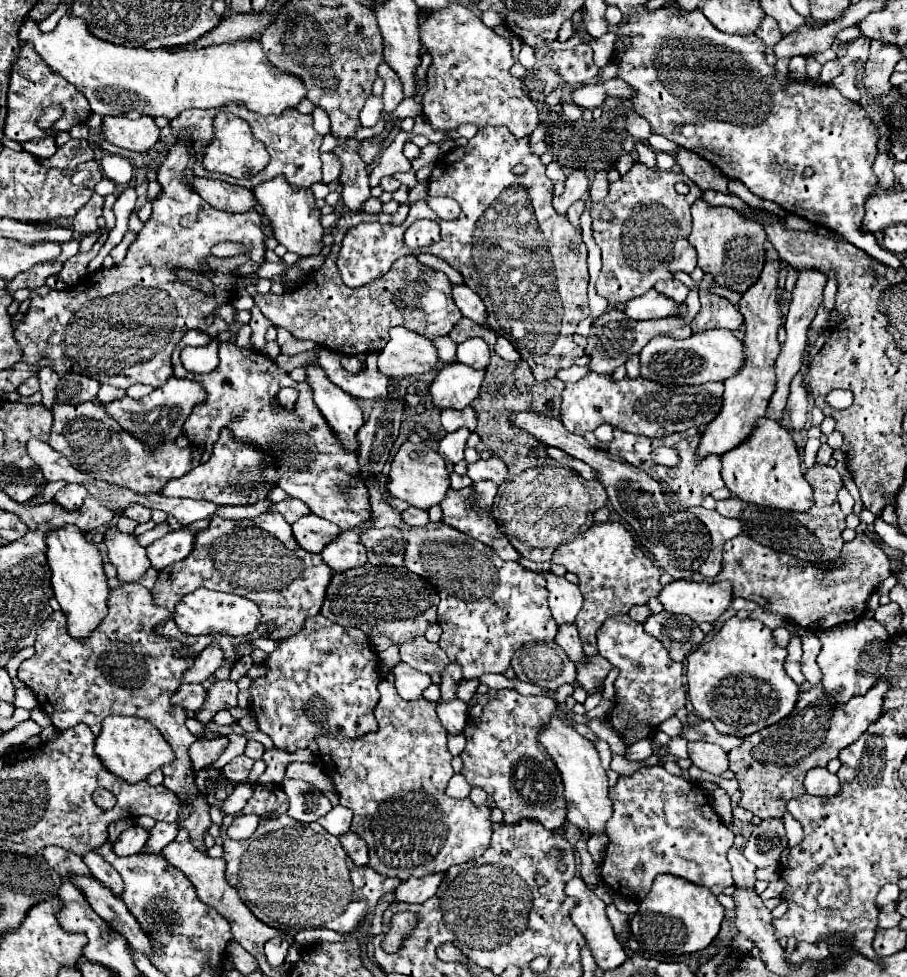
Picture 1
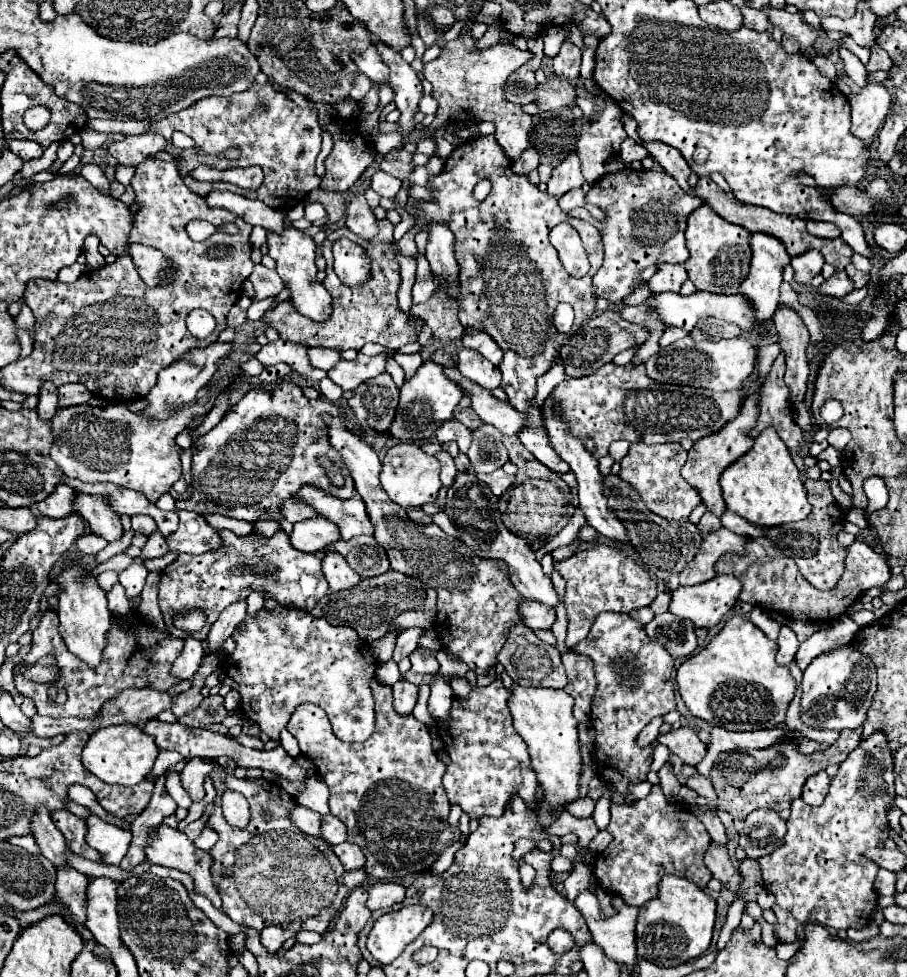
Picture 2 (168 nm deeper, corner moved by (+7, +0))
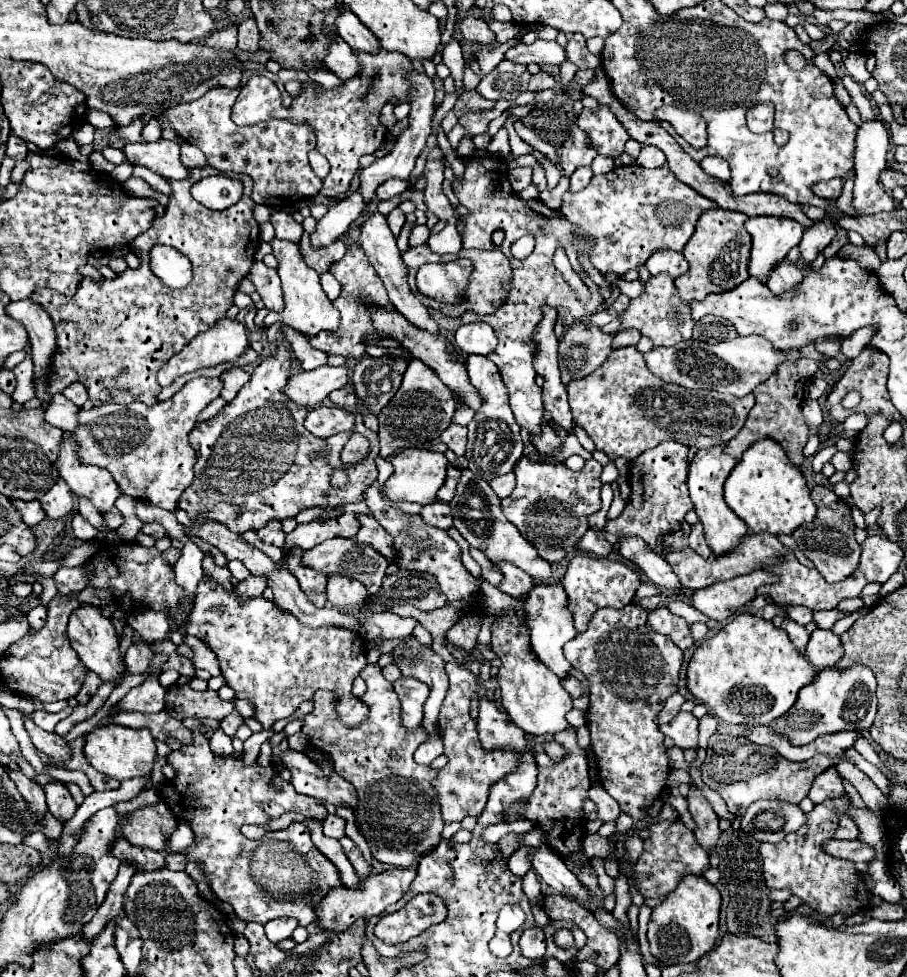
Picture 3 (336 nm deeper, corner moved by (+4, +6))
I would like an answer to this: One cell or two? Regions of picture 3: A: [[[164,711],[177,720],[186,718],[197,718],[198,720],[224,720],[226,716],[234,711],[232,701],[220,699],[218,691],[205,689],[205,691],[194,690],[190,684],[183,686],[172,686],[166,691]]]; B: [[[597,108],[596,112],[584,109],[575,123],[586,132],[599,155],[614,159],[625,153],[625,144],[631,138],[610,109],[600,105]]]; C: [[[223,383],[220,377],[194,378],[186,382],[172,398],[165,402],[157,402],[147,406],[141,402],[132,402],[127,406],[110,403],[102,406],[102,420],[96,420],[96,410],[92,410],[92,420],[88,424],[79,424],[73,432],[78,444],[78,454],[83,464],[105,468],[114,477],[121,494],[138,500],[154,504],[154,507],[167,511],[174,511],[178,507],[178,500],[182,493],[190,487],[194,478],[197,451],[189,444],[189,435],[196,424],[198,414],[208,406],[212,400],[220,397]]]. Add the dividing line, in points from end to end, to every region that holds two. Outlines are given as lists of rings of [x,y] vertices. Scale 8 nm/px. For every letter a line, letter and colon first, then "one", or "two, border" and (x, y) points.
A: one
B: one
C: one

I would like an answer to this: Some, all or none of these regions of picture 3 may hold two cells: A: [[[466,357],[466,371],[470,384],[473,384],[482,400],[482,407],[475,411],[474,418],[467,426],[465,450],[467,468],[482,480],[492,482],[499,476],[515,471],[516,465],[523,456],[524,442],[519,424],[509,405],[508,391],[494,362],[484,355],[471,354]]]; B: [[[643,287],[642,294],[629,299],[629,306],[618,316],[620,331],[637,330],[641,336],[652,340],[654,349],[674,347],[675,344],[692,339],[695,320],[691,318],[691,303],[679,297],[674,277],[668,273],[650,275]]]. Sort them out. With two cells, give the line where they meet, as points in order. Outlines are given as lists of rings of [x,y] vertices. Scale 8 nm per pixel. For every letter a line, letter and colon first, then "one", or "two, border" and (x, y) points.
A: one
B: one

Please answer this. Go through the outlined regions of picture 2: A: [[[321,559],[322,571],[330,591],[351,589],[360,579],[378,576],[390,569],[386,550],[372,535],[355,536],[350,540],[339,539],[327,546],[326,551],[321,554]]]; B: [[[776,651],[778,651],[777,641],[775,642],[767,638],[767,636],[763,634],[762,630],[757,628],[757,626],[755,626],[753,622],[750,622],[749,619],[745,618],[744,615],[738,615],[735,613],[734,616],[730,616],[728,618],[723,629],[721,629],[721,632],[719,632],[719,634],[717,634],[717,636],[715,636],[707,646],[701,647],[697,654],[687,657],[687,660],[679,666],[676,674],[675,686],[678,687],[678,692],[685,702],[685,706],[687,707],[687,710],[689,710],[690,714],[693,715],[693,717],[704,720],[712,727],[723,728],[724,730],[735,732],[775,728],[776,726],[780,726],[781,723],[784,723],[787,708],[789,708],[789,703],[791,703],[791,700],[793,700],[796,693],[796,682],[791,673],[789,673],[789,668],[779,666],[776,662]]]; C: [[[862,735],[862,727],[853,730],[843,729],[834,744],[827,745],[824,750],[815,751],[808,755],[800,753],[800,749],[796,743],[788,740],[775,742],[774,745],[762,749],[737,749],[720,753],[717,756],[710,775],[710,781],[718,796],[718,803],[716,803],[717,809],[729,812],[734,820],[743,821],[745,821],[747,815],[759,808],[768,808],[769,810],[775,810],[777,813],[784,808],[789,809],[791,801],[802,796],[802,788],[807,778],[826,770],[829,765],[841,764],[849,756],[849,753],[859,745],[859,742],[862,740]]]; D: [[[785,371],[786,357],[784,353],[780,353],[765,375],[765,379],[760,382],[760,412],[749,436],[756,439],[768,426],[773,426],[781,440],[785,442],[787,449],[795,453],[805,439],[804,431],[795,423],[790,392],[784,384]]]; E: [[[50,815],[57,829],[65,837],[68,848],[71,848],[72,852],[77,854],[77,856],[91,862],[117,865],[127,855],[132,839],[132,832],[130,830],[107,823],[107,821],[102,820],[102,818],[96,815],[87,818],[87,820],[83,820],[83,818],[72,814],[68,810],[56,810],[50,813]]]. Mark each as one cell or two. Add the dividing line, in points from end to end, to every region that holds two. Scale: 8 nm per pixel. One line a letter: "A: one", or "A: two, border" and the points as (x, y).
A: two, border (326, 551), (332, 550), (339, 553), (360, 578)
B: one
C: one
D: one
E: two, border (86, 820), (86, 842), (98, 853), (102, 862)

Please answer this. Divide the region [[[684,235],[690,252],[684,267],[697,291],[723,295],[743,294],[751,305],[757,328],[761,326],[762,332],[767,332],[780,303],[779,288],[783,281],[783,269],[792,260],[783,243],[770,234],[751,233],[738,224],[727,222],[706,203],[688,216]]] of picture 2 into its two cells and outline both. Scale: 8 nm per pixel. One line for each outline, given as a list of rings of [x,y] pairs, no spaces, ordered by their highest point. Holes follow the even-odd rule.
[[[704,203],[688,216],[684,235],[690,252],[690,258],[687,259],[684,267],[697,291],[723,295],[738,294],[741,283],[749,274],[752,233],[738,224],[727,222],[716,214],[711,206]]]
[[[762,232],[752,233],[750,239],[752,258],[749,274],[743,280],[738,293],[743,294],[751,305],[757,328],[761,326],[763,333],[767,332],[768,326],[774,321],[775,311],[779,306],[780,286],[783,281],[783,269],[790,265],[792,257],[787,255],[783,243],[778,238]]]

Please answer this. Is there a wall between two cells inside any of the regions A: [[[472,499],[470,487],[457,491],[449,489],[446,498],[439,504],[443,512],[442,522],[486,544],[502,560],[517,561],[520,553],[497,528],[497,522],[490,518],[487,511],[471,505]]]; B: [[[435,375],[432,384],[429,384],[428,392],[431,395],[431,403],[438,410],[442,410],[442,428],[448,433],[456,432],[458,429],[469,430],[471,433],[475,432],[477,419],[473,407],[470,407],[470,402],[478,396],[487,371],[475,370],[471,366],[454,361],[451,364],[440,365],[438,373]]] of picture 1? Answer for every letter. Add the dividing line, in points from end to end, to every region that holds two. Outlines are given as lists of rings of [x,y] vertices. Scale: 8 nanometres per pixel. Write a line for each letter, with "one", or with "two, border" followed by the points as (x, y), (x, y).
A: one
B: two, border (469, 405), (461, 409), (447, 408), (442, 410)

